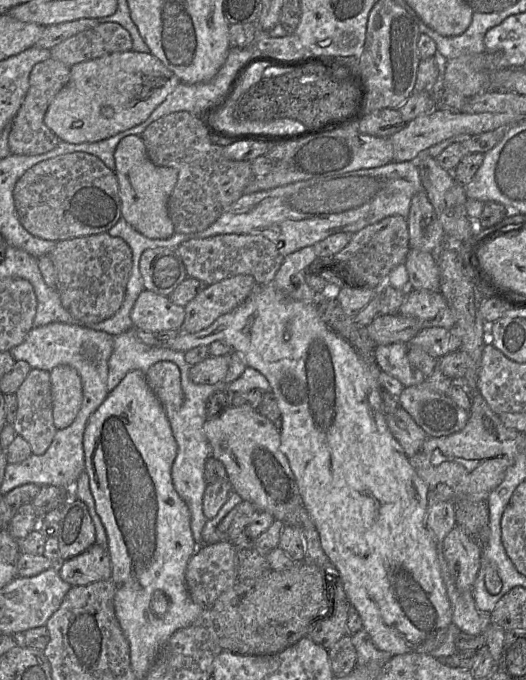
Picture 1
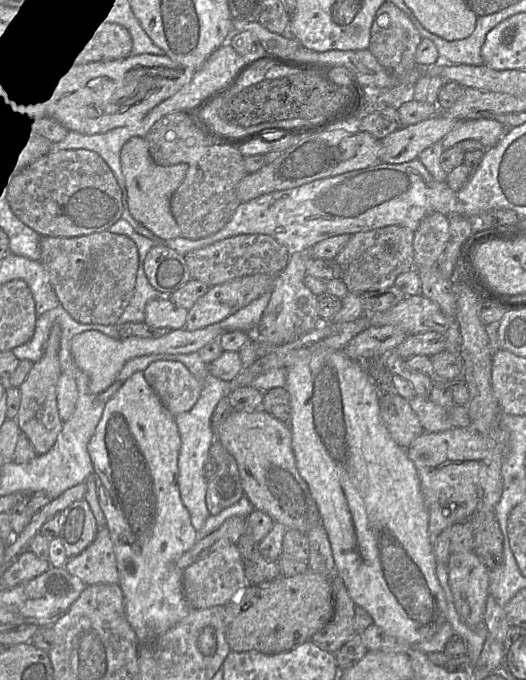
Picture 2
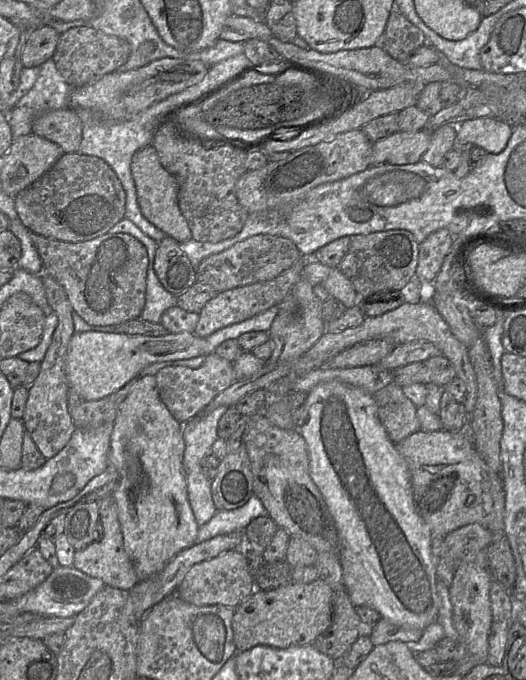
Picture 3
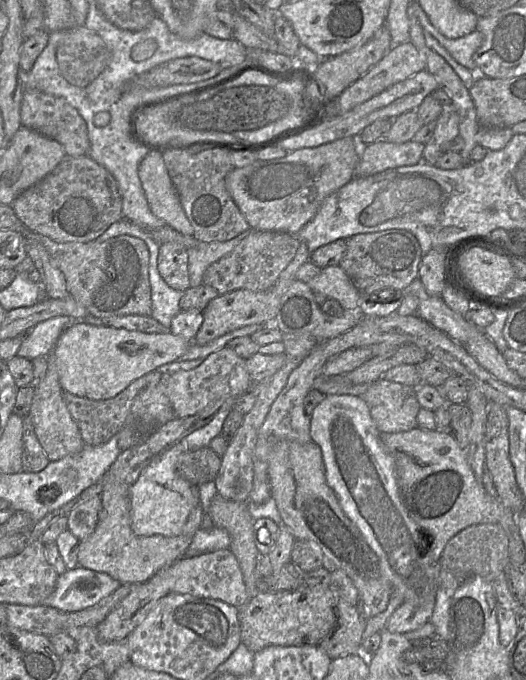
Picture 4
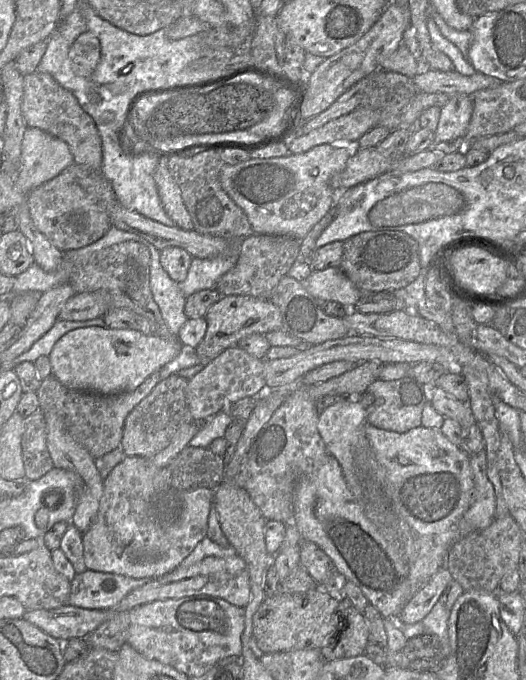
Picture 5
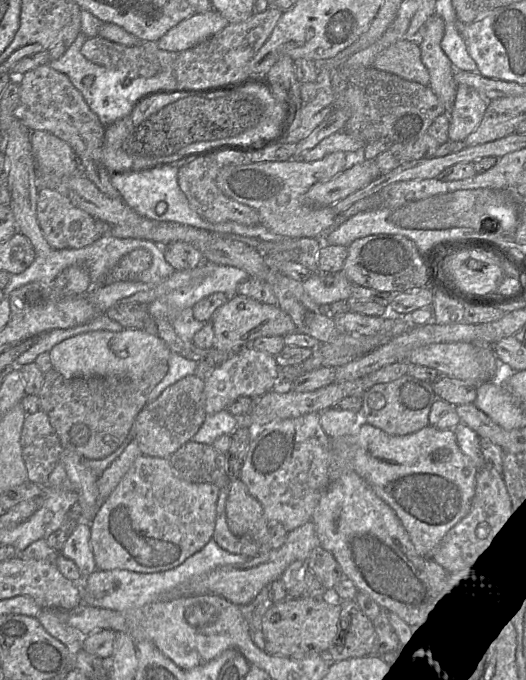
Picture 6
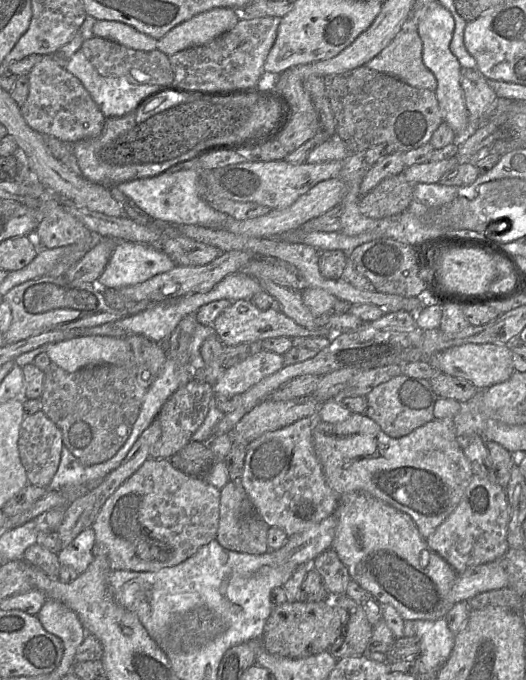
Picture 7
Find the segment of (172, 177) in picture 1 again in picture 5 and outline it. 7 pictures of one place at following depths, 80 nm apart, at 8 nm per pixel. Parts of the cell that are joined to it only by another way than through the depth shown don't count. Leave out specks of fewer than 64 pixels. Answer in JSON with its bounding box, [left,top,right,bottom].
[154,157,193,231]

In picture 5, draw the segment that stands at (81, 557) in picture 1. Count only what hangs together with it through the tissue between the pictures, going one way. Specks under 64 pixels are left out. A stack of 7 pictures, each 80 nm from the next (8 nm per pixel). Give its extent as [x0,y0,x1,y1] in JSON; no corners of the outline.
[83,456,214,578]

